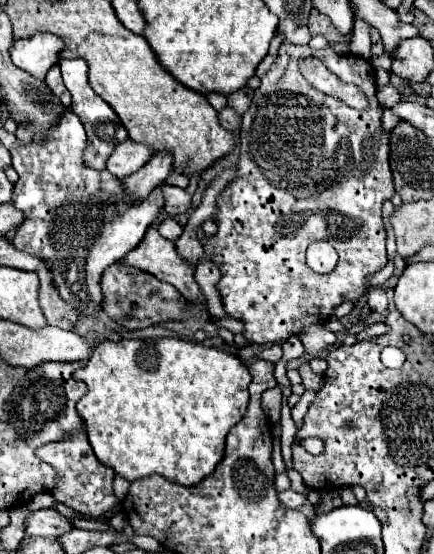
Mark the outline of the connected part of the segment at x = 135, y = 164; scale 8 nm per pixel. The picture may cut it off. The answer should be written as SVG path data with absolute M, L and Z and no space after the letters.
M126 140L114 148L114 154L110 156L106 168L116 176L116 178L126 178L130 172L138 172L152 156L152 150L146 144L138 144L134 140Z

